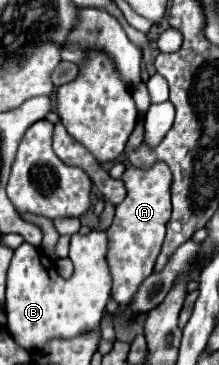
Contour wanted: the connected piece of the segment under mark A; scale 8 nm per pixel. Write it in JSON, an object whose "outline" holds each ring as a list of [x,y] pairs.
{"outline":[[[156,161],[148,169],[128,165],[122,175],[122,181],[128,193],[124,201],[116,207],[114,221],[106,231],[108,235],[106,261],[112,275],[112,299],[126,307],[132,295],[136,293],[138,285],[154,271],[154,263],[164,241],[166,223],[172,211],[172,205],[170,205],[172,173],[168,165],[162,161]]]}

